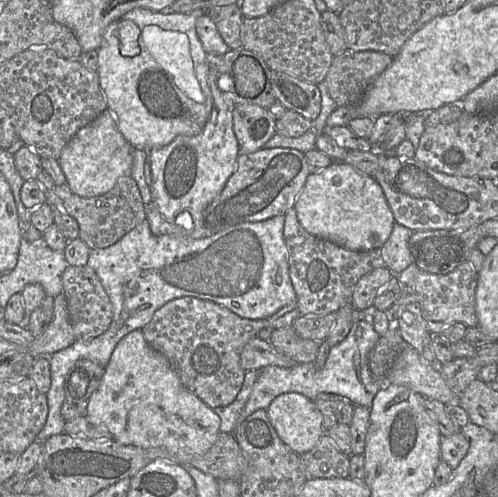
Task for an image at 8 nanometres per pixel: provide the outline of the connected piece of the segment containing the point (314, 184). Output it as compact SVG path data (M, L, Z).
M333 162L320 172L310 174L294 207L298 220L306 231L352 251L381 248L395 223L379 183L343 162Z

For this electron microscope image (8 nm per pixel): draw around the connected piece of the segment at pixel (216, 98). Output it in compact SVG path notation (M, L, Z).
M208 55L208 84L213 97L210 117L203 130L194 136L178 136L166 146L148 151L152 176L152 201L160 214L170 223L175 223L178 213L188 211L193 219L223 190L233 174L240 155L239 143L233 129L233 111L236 103L232 92L223 92L218 87L218 74L223 56Z

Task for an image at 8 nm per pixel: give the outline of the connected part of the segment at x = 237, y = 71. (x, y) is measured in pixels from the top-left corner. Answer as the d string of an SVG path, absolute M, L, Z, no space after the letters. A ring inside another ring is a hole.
M243 57L234 62L232 77L237 93L255 98L265 87L266 76L261 65L253 58Z

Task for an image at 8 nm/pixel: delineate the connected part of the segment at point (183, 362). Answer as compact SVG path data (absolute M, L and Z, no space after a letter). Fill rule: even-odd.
M186 296L171 300L163 305L141 330L147 343L169 360L185 388L208 407L214 409L231 404L242 388L246 371L241 366L240 355L244 346L251 339L257 337L263 328L281 329L289 327L300 316L301 313L297 304L293 304L281 308L268 318L252 320L241 318L228 308L212 301Z

